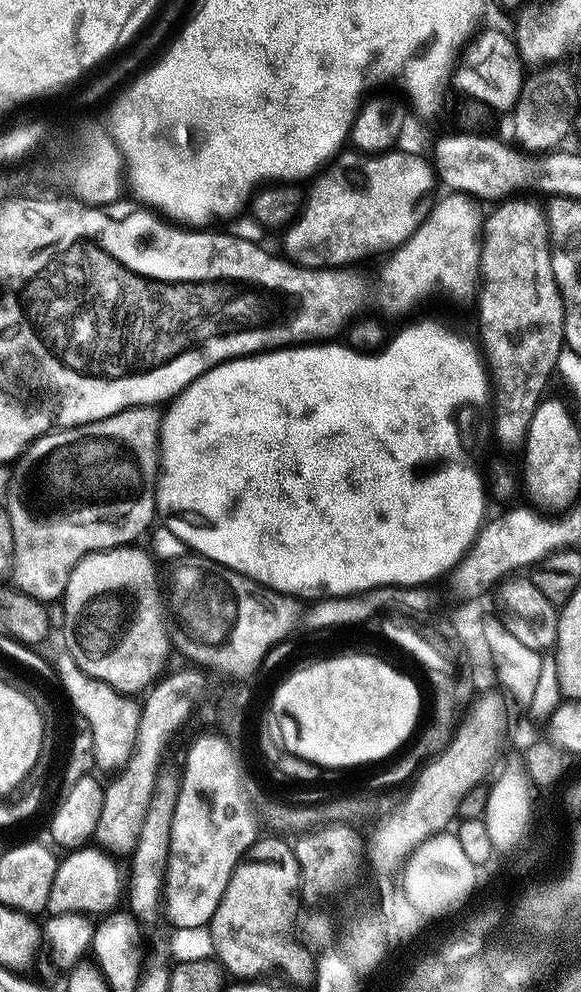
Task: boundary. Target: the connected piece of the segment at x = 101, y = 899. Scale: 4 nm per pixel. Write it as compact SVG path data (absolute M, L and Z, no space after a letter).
M85 846L69 851L68 856L59 861L54 874L54 886L50 886L50 902L48 903L48 912L54 916L85 916L87 918L100 918L105 914L112 914L117 911L118 905L121 903L122 897L126 892L126 880L120 876L120 868L116 865L117 857L109 854L100 846Z

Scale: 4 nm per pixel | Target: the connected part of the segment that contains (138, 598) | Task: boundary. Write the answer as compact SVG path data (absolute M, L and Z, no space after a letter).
M140 546L104 548L84 556L74 566L62 597L66 651L82 671L123 694L143 693L161 679L168 651L174 648L173 637L172 640L168 637L168 620L164 617L164 596L160 593L156 560L146 549L136 547Z

